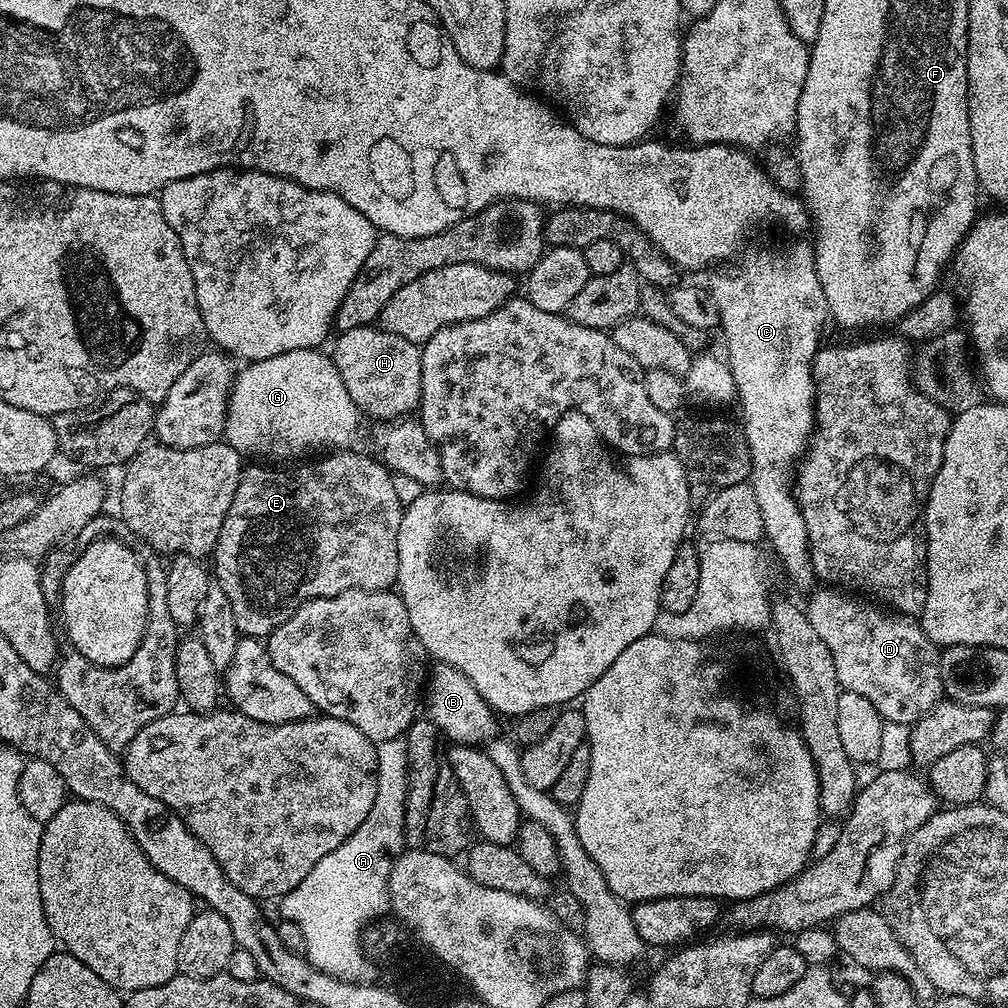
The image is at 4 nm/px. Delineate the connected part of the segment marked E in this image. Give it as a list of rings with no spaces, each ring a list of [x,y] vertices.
[[[336,450],[336,451],[333,451],[333,452],[332,452],[332,453],[331,453],[331,454],[328,454],[328,455],[325,455],[325,456],[324,456],[324,457],[323,457],[323,458],[320,458],[320,459],[324,459],[324,458],[325,458],[325,460],[320,460],[320,461],[318,461],[318,462],[317,462],[317,464],[316,464],[316,465],[312,465],[312,464],[304,464],[304,465],[302,465],[302,466],[301,466],[301,468],[296,468],[296,469],[294,469],[294,470],[293,470],[293,472],[291,472],[291,470],[290,470],[290,469],[288,469],[288,466],[256,466],[256,467],[260,467],[260,468],[252,468],[252,466],[248,466],[248,467],[245,467],[245,469],[244,469],[244,471],[243,471],[243,472],[241,472],[241,474],[240,474],[240,481],[239,481],[239,482],[238,482],[238,490],[234,490],[234,502],[230,502],[230,510],[226,510],[226,518],[225,518],[225,519],[224,519],[224,521],[223,521],[223,522],[222,522],[222,530],[221,530],[221,531],[220,531],[220,533],[219,533],[219,534],[218,534],[218,542],[217,542],[217,543],[216,543],[216,546],[215,546],[215,549],[214,549],[214,557],[215,557],[215,556],[216,556],[216,572],[215,572],[215,568],[214,568],[214,580],[215,580],[215,583],[218,583],[218,584],[220,584],[220,585],[221,585],[221,586],[222,586],[222,590],[226,590],[226,598],[230,598],[230,610],[234,610],[234,622],[235,622],[235,623],[236,623],[236,625],[237,625],[237,626],[238,626],[238,630],[239,630],[239,631],[240,631],[240,632],[241,632],[241,633],[242,633],[242,634],[243,634],[243,635],[244,635],[244,636],[245,636],[245,637],[248,637],[248,638],[267,638],[267,636],[268,636],[268,635],[269,635],[269,634],[271,634],[271,632],[273,632],[273,630],[274,630],[274,629],[276,629],[276,628],[277,628],[277,627],[278,627],[278,626],[282,626],[282,622],[286,622],[286,621],[287,621],[287,620],[289,620],[289,619],[290,619],[290,618],[291,618],[291,617],[292,617],[292,615],[293,615],[293,614],[294,614],[294,610],[298,610],[298,606],[302,606],[302,605],[303,605],[303,604],[304,604],[304,603],[305,603],[305,602],[307,602],[307,600],[317,600],[317,599],[318,599],[318,598],[326,598],[326,597],[327,597],[327,596],[337,596],[337,595],[338,595],[338,594],[342,594],[342,593],[343,593],[343,592],[345,592],[345,591],[346,591],[346,590],[354,590],[354,589],[355,589],[355,588],[357,588],[357,589],[358,589],[358,590],[366,590],[366,591],[367,591],[367,592],[382,592],[382,591],[385,591],[385,590],[388,590],[388,589],[391,589],[391,588],[392,588],[392,587],[393,587],[393,585],[395,585],[395,584],[396,584],[396,583],[397,583],[397,581],[398,581],[398,530],[399,530],[399,529],[400,529],[400,527],[401,527],[401,526],[402,526],[402,518],[403,518],[403,517],[404,517],[404,510],[405,510],[405,505],[404,505],[404,504],[403,504],[403,503],[402,503],[402,500],[401,500],[401,504],[400,504],[400,494],[401,494],[401,495],[402,495],[402,492],[401,492],[401,489],[400,489],[400,488],[399,488],[399,487],[398,487],[398,484],[395,484],[395,482],[394,482],[394,481],[392,481],[392,478],[393,478],[393,479],[394,479],[394,476],[393,476],[393,473],[392,473],[392,472],[391,472],[391,471],[390,471],[390,469],[389,469],[389,467],[388,467],[388,466],[387,466],[387,464],[385,464],[385,463],[383,463],[383,462],[381,462],[381,461],[380,461],[380,460],[379,460],[379,459],[376,459],[376,458],[373,458],[373,460],[371,460],[371,458],[370,458],[370,457],[368,457],[368,456],[363,456],[363,454],[362,454],[362,453],[360,453],[360,452],[352,452],[352,451],[353,451],[353,450]]]

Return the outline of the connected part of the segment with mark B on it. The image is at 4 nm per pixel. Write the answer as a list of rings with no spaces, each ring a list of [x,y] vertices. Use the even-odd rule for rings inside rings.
[[[437,663],[429,675],[424,696],[427,717],[438,728],[439,733],[451,743],[468,747],[479,747],[495,739],[498,735],[498,716],[486,703],[477,688],[461,671],[448,664]]]

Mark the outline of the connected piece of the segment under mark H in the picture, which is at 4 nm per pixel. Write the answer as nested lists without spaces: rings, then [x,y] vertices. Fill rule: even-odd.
[[[379,326],[346,330],[335,338],[336,349],[330,352],[332,361],[338,374],[342,374],[342,382],[346,382],[346,390],[350,390],[350,398],[354,398],[365,417],[373,416],[376,422],[395,422],[411,417],[419,409],[422,362],[417,345]]]

